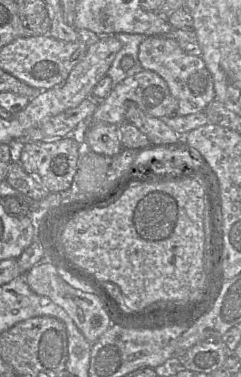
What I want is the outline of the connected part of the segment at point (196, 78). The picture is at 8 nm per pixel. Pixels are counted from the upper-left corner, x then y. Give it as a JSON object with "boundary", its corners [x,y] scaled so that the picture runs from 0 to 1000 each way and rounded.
{"boundary":[[[610,95],[577,119],[573,156],[593,186],[635,188],[680,210],[705,247],[739,268],[730,305],[772,308],[846,294],[892,260],[884,207],[834,149],[768,141],[718,101]]]}

